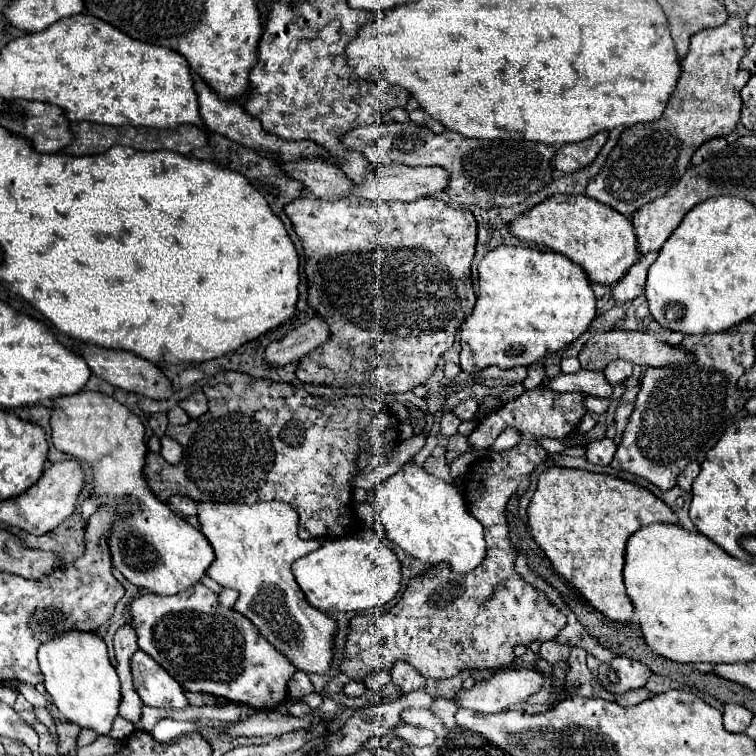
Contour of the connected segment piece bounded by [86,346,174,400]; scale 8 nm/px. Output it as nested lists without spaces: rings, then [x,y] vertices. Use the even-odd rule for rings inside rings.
[[[92,348],[94,352],[86,358],[90,370],[108,380],[110,384],[122,388],[122,390],[128,390],[128,392],[134,392],[134,394],[142,394],[146,398],[152,398],[152,400],[168,400],[174,392],[172,388],[172,382],[148,360],[144,358],[138,358],[134,356],[132,352],[126,352],[126,350],[108,350],[108,348]]]

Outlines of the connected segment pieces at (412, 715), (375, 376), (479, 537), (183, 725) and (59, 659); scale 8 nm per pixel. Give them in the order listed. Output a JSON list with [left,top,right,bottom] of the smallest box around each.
[[400,708,444,738],[266,198,478,394],[371,462,484,574],[152,718,196,742],[38,630,120,734]]

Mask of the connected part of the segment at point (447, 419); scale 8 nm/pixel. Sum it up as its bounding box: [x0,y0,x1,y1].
[440,410,460,438]

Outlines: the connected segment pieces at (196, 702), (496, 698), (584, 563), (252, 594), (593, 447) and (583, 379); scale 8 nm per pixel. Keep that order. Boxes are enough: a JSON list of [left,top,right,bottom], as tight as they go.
[[184,692,226,706],[454,668,544,714],[528,468,678,622],[198,502,338,674],[586,438,616,466],[546,370,612,398]]

